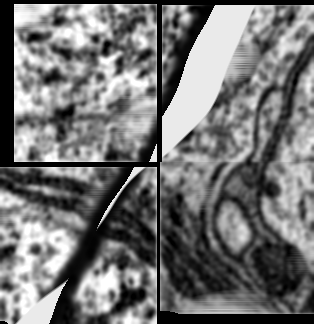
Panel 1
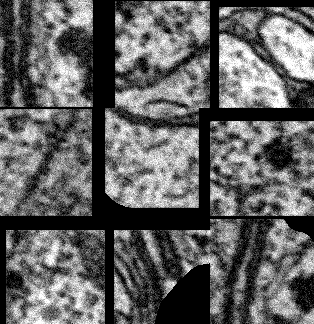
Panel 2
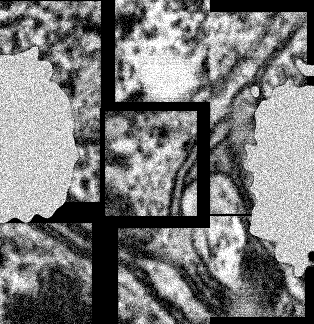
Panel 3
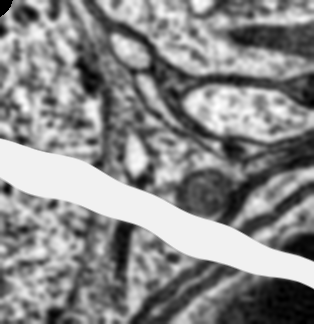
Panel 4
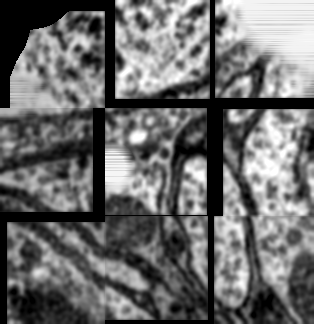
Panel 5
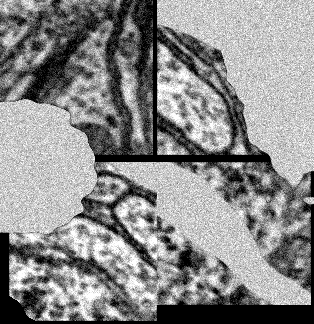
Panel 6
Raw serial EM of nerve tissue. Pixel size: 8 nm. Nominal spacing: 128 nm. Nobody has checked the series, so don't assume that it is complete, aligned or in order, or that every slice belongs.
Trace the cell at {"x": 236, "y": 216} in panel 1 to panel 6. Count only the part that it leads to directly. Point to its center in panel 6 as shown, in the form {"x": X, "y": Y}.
{"x": 164, "y": 80}

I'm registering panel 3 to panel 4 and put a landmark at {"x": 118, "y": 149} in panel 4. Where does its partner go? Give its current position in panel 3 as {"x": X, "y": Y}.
{"x": 129, "y": 125}

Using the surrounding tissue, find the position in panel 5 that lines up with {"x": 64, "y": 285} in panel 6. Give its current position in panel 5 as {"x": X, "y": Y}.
{"x": 313, "y": 150}

